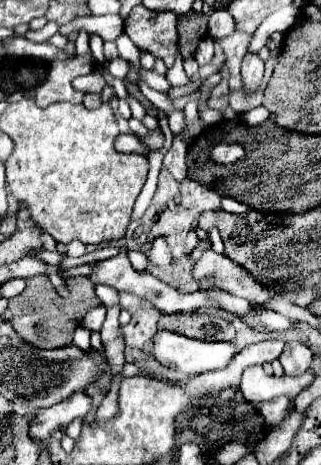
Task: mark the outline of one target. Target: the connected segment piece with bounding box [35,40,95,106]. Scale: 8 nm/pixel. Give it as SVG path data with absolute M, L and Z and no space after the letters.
M69 40L67 46L61 48L61 50L67 54L67 60L65 62L55 60L51 64L51 70L49 70L47 80L37 88L37 94L35 94L35 102L39 106L49 106L53 102L79 104L83 100L83 96L85 96L85 92L75 90L71 82L77 76L83 76L83 74L93 72L95 66L91 62L85 62L85 58L77 56L73 40Z

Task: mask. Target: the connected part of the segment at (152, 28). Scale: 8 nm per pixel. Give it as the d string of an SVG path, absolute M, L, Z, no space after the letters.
M135 6L123 30L139 50L173 66L178 49L177 16L173 12L153 12L145 6Z

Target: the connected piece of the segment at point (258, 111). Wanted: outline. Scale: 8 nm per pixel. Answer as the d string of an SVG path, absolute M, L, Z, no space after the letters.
M263 106L256 107L250 110L250 113L240 115L239 117L245 120L248 126L256 126L266 121L270 116L270 112Z

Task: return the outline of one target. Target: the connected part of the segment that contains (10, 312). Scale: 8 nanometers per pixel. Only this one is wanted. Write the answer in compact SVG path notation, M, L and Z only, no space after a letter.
M33 276L33 278L27 278L27 288L25 288L25 292L9 300L9 308L5 310L3 318L15 326L15 330L19 332L19 336L21 336L25 342L29 342L29 344L33 344L33 346L37 346L37 348L63 348L63 346L71 346L71 342L73 342L73 332L75 332L75 328L79 326L79 322L83 320L83 316L85 316L91 308L95 308L95 306L101 304L99 298L95 296L95 284L91 284L87 278L77 276L77 278L65 280L65 282L69 282L69 292L71 292L69 298L61 298L61 296L55 292L55 288L51 286L51 282L49 282L47 276Z

